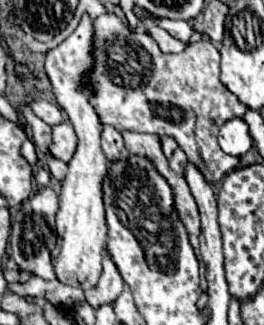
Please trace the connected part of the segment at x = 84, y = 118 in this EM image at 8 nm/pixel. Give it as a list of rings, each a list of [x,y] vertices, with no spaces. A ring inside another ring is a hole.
[[[84,16],[78,28],[60,46],[46,54],[46,74],[52,82],[58,104],[66,110],[70,124],[78,136],[78,148],[68,162],[68,174],[62,182],[60,210],[56,214],[58,240],[50,252],[56,278],[68,286],[80,286],[82,290],[94,288],[102,272],[102,250],[106,246],[106,220],[102,204],[102,178],[108,170],[108,160],[100,148],[102,122],[90,106],[90,88],[82,88],[82,74],[92,68],[92,18]]]

